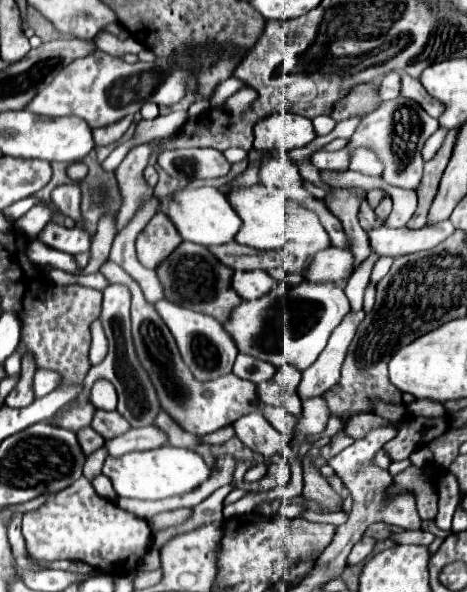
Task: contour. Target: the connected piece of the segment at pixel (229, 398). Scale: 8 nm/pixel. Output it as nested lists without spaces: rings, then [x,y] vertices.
[[[106,261],[100,267],[100,273],[110,283],[120,283],[130,289],[130,295],[132,295],[132,337],[134,337],[134,347],[136,347],[138,359],[140,359],[142,367],[150,373],[150,379],[158,391],[162,409],[182,429],[186,429],[192,435],[208,435],[208,433],[214,433],[226,425],[232,425],[234,421],[238,421],[240,417],[244,417],[248,413],[262,413],[266,417],[266,421],[270,421],[282,435],[286,435],[290,429],[290,437],[292,437],[296,419],[284,407],[272,407],[272,405],[262,403],[260,395],[258,395],[258,387],[252,381],[244,381],[244,379],[236,377],[234,373],[222,375],[222,377],[218,377],[214,381],[206,381],[206,383],[196,381],[192,377],[190,369],[182,363],[182,357],[178,353],[178,347],[174,343],[170,329],[162,321],[162,317],[158,317],[158,311],[154,309],[154,305],[144,299],[140,285],[114,261]]]

